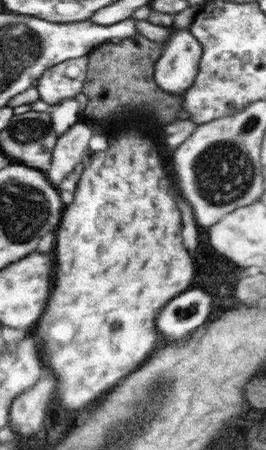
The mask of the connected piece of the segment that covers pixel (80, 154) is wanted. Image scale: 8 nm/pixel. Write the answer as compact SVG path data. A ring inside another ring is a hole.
M81 121L59 138L54 151L54 162L48 171L48 177L52 183L61 187L63 181L87 159L89 147L91 147L93 131L85 121Z

